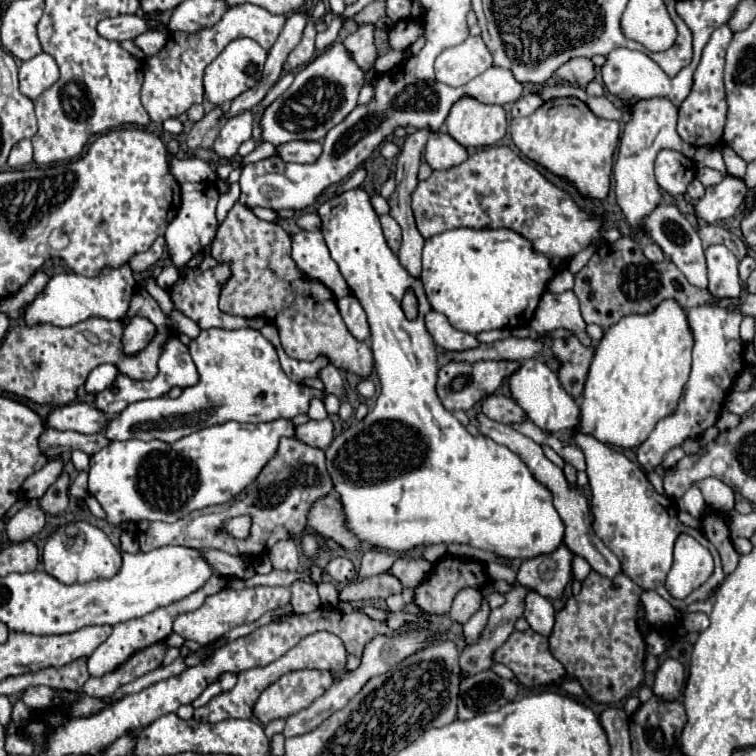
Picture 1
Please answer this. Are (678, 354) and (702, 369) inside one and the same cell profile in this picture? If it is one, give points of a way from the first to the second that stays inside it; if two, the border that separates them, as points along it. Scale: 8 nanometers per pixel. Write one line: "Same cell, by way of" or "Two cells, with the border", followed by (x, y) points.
Two cells, with the border (672, 415), (675, 415), (677, 411), (679, 400), (683, 395), (685, 384), (689, 380), (692, 370), (694, 338), (692, 328), (689, 326), (686, 309)

